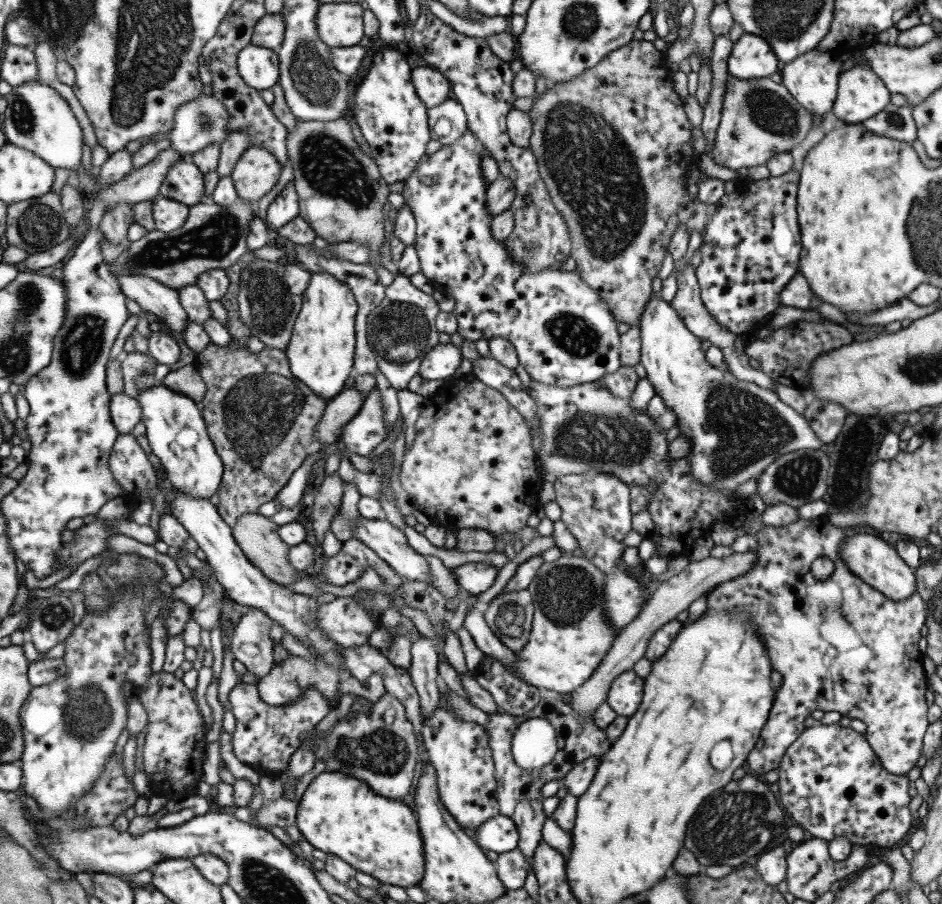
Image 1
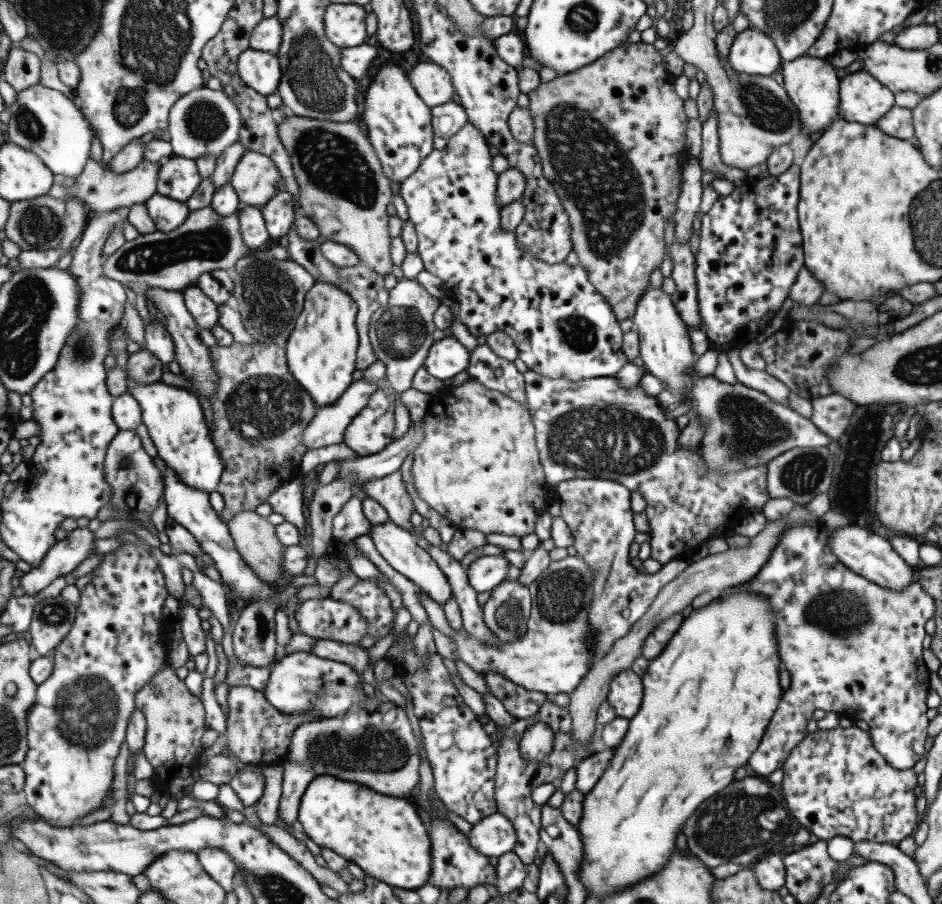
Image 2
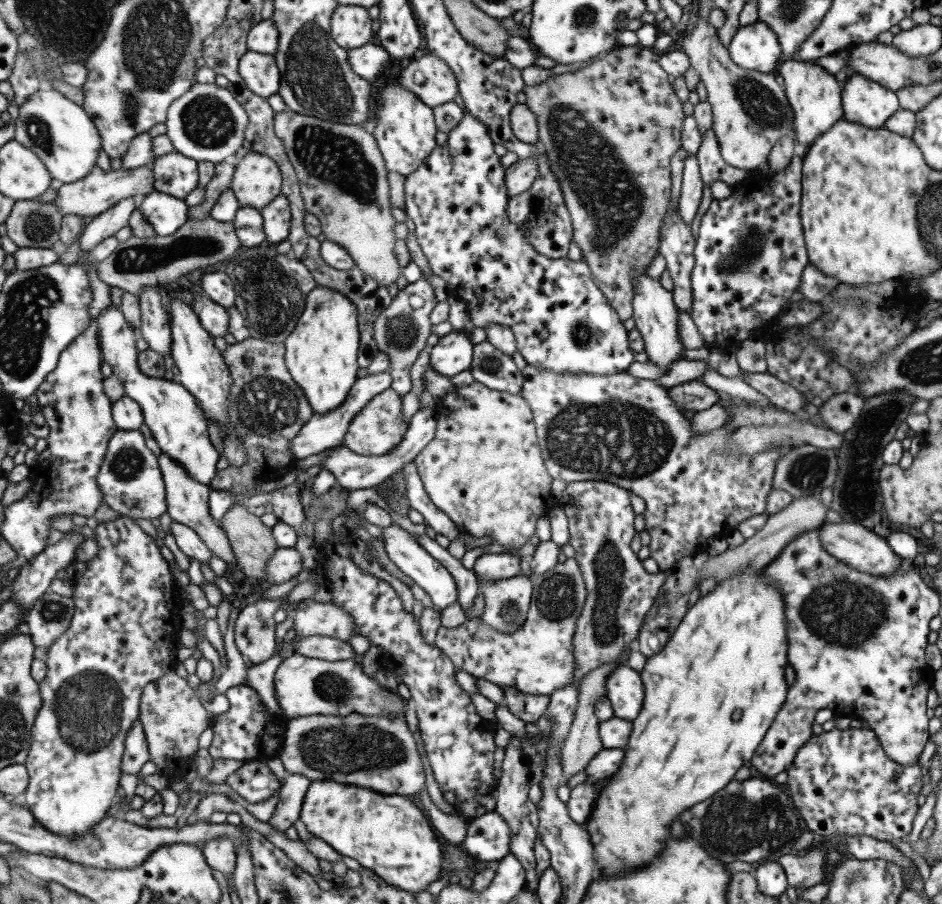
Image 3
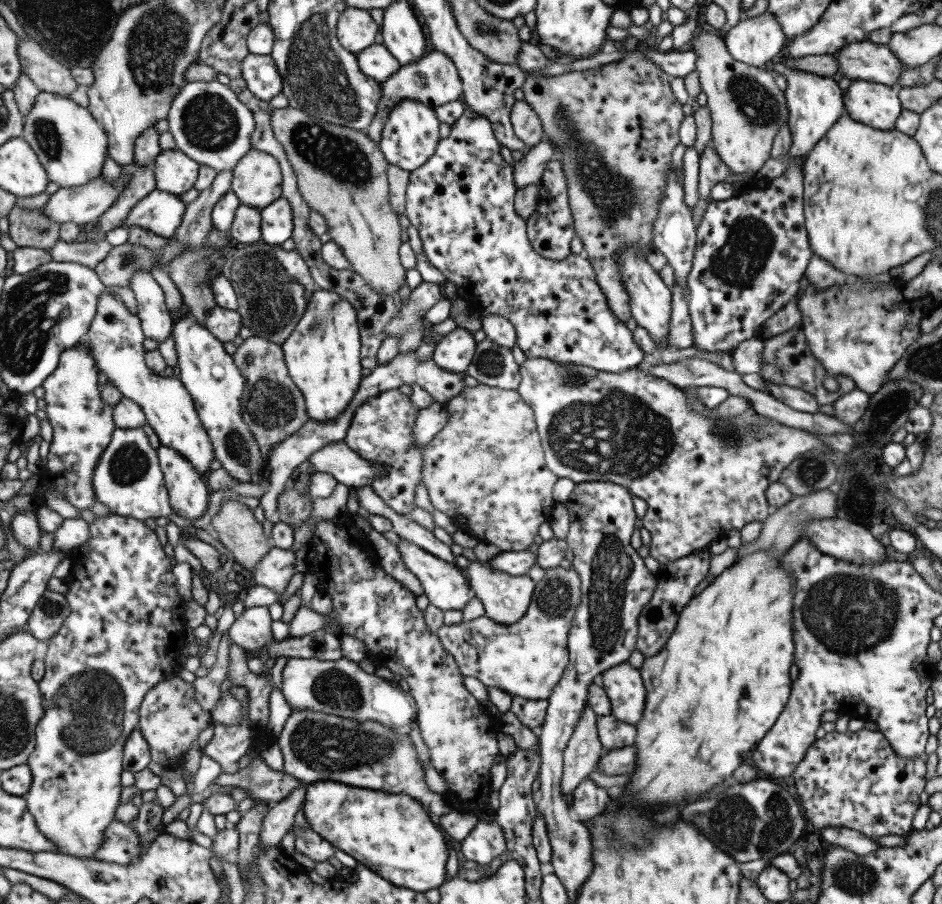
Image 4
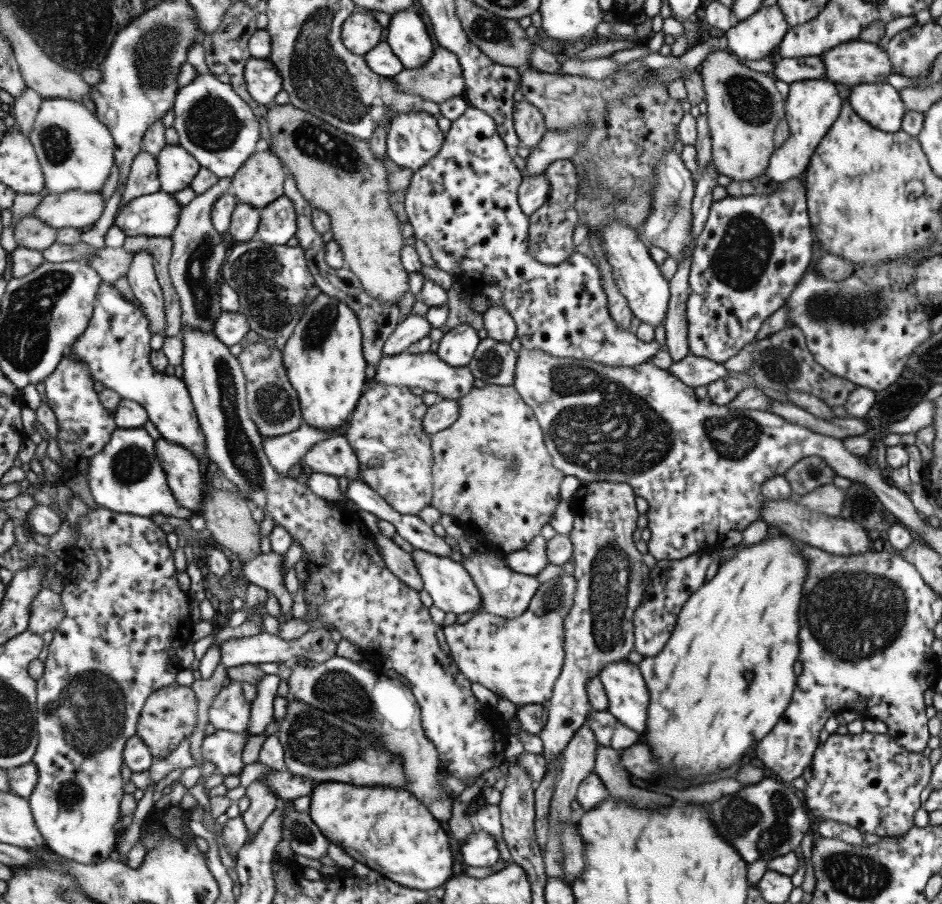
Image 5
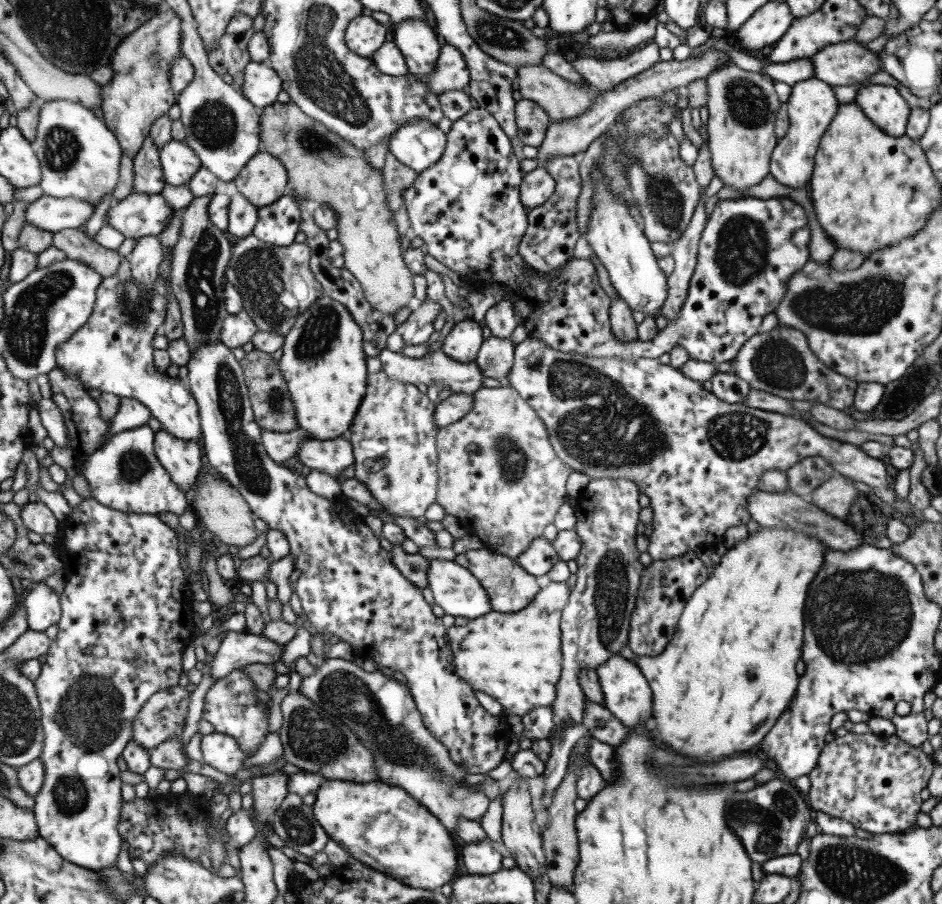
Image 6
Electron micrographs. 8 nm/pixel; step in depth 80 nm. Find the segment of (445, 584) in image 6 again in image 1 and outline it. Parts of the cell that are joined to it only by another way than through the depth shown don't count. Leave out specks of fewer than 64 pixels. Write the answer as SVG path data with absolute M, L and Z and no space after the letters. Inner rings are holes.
M361 517L352 530L352 538L368 546L400 576L409 580L427 581L432 586L425 556L415 552L407 544L402 531L386 520Z

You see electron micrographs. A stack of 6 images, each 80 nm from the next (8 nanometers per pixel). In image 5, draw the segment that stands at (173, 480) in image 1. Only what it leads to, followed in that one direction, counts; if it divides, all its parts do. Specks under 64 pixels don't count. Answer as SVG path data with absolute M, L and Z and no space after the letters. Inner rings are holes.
M104 282L90 326L68 350L66 357L85 362L91 370L91 378L102 382L105 389L113 390L120 399L131 400L143 407L161 438L186 448L200 460L206 454L205 439L189 392L180 378L166 376L150 363L151 336L150 322L142 316L137 299L123 298L110 282Z

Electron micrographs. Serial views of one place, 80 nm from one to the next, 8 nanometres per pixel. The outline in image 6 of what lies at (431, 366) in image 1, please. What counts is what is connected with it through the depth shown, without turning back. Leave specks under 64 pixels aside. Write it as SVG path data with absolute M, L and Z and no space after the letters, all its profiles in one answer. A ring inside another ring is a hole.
M472 318L455 323L445 338L440 352L455 362L474 361L483 342L482 326Z

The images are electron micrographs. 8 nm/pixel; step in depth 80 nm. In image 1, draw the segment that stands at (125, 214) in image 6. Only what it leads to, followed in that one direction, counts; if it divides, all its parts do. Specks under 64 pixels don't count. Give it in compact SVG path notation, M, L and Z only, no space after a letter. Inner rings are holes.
M156 195L152 199L152 217L155 231L167 233L177 230L187 218L188 206L175 202L175 199Z

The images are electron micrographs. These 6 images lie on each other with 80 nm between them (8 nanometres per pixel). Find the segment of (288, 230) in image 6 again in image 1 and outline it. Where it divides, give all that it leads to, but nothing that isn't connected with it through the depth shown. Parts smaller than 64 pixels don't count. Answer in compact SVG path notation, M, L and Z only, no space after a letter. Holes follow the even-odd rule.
M289 181L269 203L266 210L266 220L269 227L277 230L297 215L298 196L294 184Z

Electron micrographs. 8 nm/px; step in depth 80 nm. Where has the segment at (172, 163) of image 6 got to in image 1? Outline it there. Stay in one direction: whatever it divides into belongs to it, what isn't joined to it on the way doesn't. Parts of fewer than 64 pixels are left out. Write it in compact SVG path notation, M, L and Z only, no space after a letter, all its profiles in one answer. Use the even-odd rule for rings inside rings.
M180 159L167 170L158 196L175 199L185 206L195 206L204 197L202 172L190 159Z

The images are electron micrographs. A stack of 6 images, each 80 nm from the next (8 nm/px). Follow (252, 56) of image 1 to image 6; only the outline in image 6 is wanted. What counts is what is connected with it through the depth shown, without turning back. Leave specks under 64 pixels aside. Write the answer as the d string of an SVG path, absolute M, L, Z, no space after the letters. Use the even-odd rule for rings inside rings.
M249 61L244 68L241 94L260 111L275 102L282 80L267 62Z

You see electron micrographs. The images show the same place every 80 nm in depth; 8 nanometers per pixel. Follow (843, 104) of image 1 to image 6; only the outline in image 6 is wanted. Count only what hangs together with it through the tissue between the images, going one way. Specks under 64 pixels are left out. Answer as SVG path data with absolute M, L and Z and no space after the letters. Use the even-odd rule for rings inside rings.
M865 85L857 89L853 101L879 130L892 137L904 136L910 108L896 87Z

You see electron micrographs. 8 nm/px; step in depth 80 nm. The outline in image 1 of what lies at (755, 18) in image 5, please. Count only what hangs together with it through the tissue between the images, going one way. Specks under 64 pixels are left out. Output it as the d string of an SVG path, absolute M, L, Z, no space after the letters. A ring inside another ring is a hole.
M743 33L732 43L726 71L739 80L749 80L779 72L780 65L767 42L755 34Z

